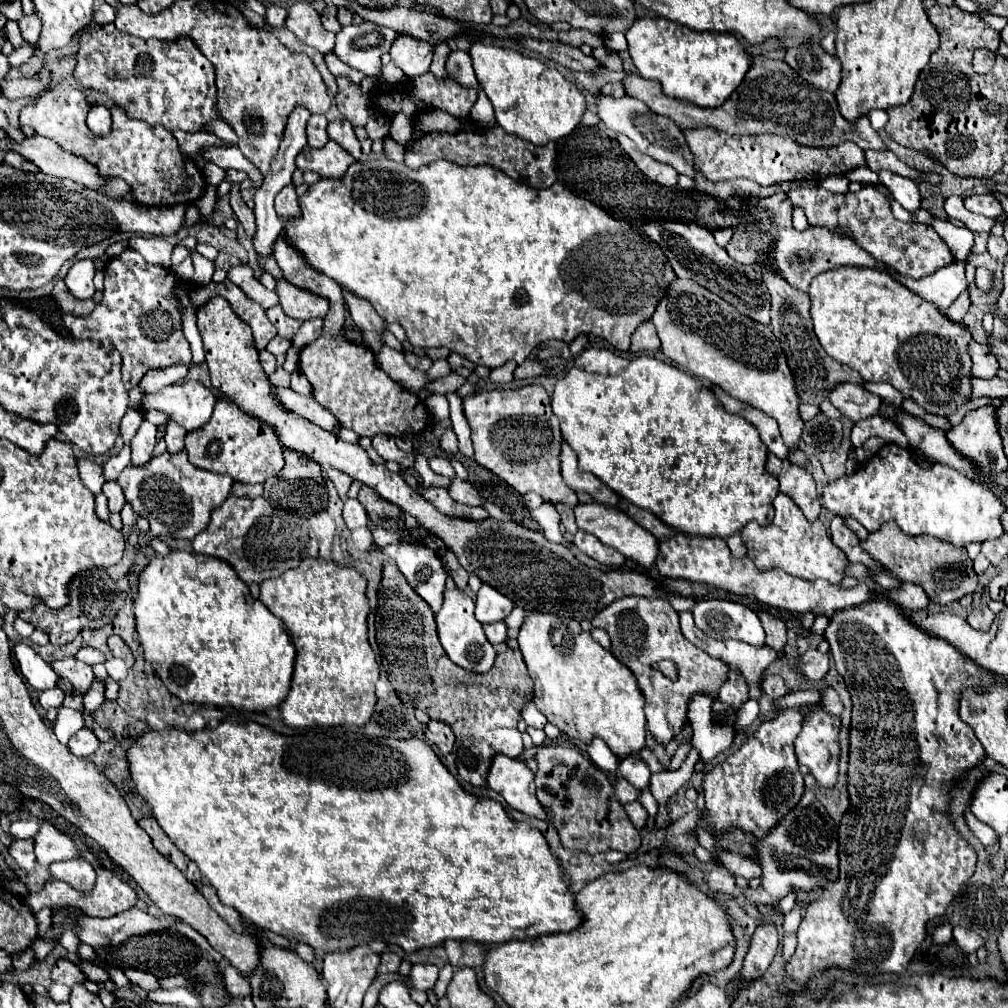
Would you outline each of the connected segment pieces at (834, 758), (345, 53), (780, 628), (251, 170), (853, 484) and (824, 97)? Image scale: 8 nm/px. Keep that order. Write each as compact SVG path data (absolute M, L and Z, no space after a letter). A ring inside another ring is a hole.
M822 710L802 722L802 730L794 740L796 758L810 768L820 786L834 786L838 774L838 730L840 720Z
M362 22L362 24L348 24L342 26L336 34L336 46L334 52L344 64L364 72L366 76L378 76L380 74L380 56L390 50L390 44L394 42L398 34L394 30L388 30L386 26L378 26L374 22ZM370 32L376 32L376 46L366 44L366 36Z
M758 612L762 626L766 630L766 646L774 648L776 652L782 652L786 646L786 626L782 620L778 620L776 616L768 614L768 612Z
M202 146L200 148L200 156L208 158L208 162L218 164L224 170L244 170L248 172L248 178L252 180L254 186L260 186L262 182L262 174L252 166L252 162L248 162L244 158L244 154L240 154L238 146Z
M884 444L870 460L858 464L852 476L842 476L826 484L822 500L826 510L836 516L856 518L868 532L876 532L884 522L892 520L908 536L928 534L962 548L1004 534L1000 514L1006 508L996 494L986 492L984 486L972 484L970 478L946 466L922 470L912 450L896 444Z
M754 56L752 68L748 70L744 82L734 90L734 94L716 108L700 108L692 102L668 98L658 82L648 82L640 78L638 74L628 74L624 80L624 92L626 96L632 96L636 100L646 102L646 106L660 114L672 118L682 130L688 128L700 128L700 126L712 126L714 130L726 132L726 134L776 134L776 136L788 136L796 144L802 146L838 146L846 140L852 140L862 150L884 150L884 142L880 140L878 132L870 126L868 118L860 118L858 122L848 122L840 116L838 104L834 94L824 92L808 84L804 78L800 78L786 62L782 60L768 60L762 56Z

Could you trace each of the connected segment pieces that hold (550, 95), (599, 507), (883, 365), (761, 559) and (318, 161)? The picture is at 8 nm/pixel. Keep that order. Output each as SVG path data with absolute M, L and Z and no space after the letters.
M476 42L470 48L476 78L488 96L496 122L508 132L516 134L536 146L568 136L586 112L584 94L570 84L556 68L542 64L536 58L526 58L514 50Z
M590 502L590 504L576 504L574 506L574 514L576 514L576 524L580 530L594 534L600 542L616 548L618 552L622 552L624 556L632 558L634 562L652 568L656 554L658 554L658 540L644 530L642 526L638 526L630 516L626 516L624 512L620 512L616 506L604 506L600 502Z
M834 268L818 274L808 290L812 308L814 332L822 348L838 362L854 368L868 382L890 382L902 396L912 396L930 414L954 412L960 404L970 400L970 356L966 352L972 340L970 332L950 322L940 310L920 296L900 286L888 272L864 268Z
M778 494L772 500L772 506L776 510L774 520L770 526L762 528L760 524L748 524L742 528L740 536L746 542L748 556L760 570L770 570L770 568L780 568L786 574L792 574L796 578L804 580L818 580L824 578L828 582L842 582L844 578L844 568L848 566L846 554L836 548L820 520L806 520L806 516L800 512L800 508L786 496Z
M328 142L320 150L304 150L296 158L296 166L302 172L316 172L322 178L340 178L348 170L348 166L354 162L350 154L336 146L336 142Z

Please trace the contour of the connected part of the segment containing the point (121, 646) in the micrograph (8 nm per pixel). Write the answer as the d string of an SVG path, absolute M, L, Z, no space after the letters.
M110 636L110 638L108 638L108 648L110 648L110 652L112 652L114 656L122 658L122 660L126 662L128 668L132 668L132 664L134 664L134 656L132 656L130 648L124 644L124 640L122 640L120 636Z

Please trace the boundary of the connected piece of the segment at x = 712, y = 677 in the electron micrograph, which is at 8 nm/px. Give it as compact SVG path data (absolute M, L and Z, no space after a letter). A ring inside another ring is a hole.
M620 598L620 602L612 602L612 606L606 606L600 614L596 614L596 618L592 618L592 624L608 632L612 640L612 654L636 676L638 688L646 698L644 712L648 730L662 744L670 742L676 734L682 732L688 702L692 700L692 696L704 690L720 690L720 686L728 678L728 666L722 660L708 656L704 650L696 648L690 640L684 638L678 624L678 614L668 600ZM660 660L676 662L676 682L670 682L670 678L660 672Z

